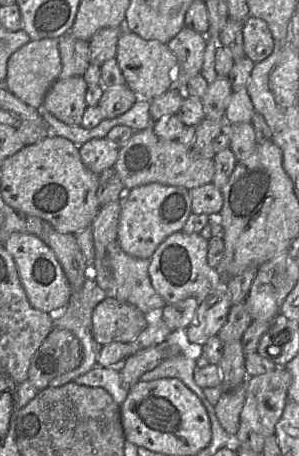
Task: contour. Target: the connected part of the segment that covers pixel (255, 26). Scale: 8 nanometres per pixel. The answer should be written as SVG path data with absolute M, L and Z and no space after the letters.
M254 16L243 22L243 43L245 54L253 62L261 62L271 55L274 40L268 24Z

